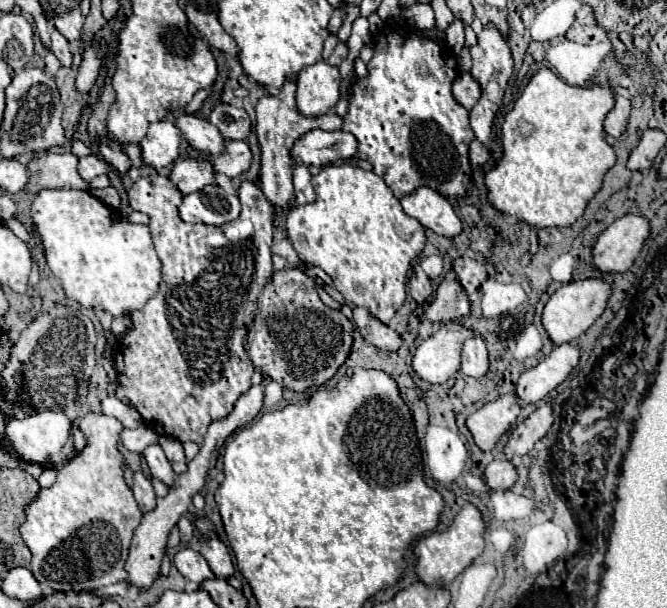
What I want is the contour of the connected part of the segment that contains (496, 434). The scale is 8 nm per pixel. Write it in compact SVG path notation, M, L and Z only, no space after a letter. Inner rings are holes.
M507 393L493 403L485 403L467 419L467 427L481 451L491 451L497 445L501 435L515 423L523 405L525 401L515 393Z

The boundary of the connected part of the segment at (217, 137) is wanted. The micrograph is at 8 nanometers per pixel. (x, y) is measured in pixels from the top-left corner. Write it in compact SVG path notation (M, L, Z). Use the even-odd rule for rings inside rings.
M181 115L175 121L175 125L179 127L181 135L187 139L191 147L209 155L225 153L225 139L221 137L219 129L211 125L207 119L197 119L195 115Z

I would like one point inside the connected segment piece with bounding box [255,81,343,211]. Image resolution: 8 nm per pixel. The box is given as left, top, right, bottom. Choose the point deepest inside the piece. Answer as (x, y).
(279, 124)

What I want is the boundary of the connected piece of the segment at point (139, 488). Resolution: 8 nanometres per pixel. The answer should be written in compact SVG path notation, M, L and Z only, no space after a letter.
M137 471L135 473L135 483L133 483L133 495L135 495L135 501L141 509L141 513L147 513L147 511L153 511L155 509L155 491L153 491L153 485L151 481L141 473Z

